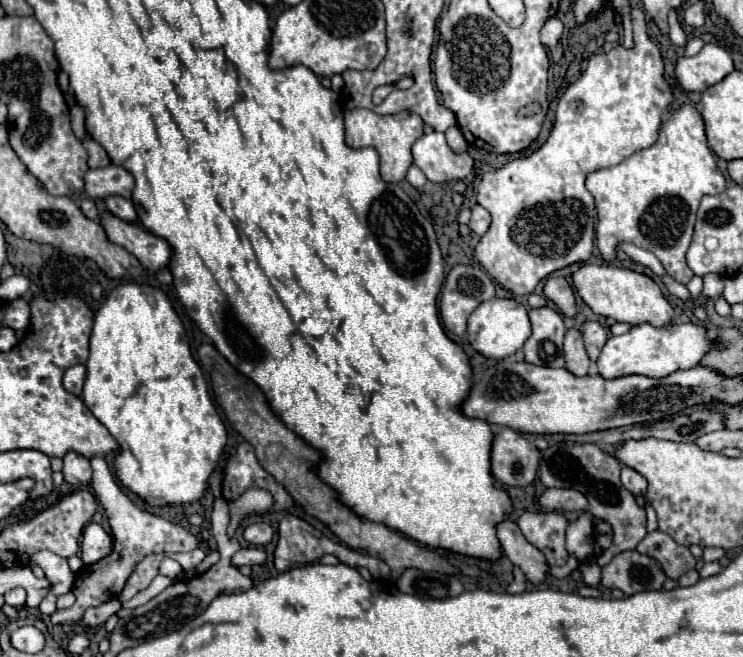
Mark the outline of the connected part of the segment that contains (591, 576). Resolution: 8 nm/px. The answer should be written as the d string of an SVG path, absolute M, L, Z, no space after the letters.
M594 560L580 564L582 580L584 580L588 586L598 586L598 584L600 584L600 570L602 570L602 568L600 568Z

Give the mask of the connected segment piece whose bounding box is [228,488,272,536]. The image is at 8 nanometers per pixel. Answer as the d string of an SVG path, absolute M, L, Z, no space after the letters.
M252 488L248 492L244 492L238 500L230 502L230 514L232 514L232 522L230 522L230 536L234 534L236 526L248 516L248 514L264 514L268 512L268 508L272 506L272 496L270 492L266 490L258 490L258 488Z

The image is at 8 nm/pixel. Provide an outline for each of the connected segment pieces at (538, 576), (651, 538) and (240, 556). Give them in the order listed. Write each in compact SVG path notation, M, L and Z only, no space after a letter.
M504 520L498 524L498 540L510 562L524 572L526 580L530 580L532 584L544 582L550 568L548 562L544 562L544 554L540 554L540 550L536 550L520 534L520 528L512 520Z
M660 530L648 532L644 540L636 546L636 550L640 554L648 554L650 558L658 560L662 564L664 574L670 580L678 580L682 574L686 574L696 566L696 560L690 554L690 550L686 546L676 544L668 534Z
M240 548L234 556L232 556L232 566L244 566L244 564L262 564L266 560L266 552L262 548Z

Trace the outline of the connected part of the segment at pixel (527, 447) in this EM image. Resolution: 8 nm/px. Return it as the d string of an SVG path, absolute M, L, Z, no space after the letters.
M504 428L492 444L492 476L504 486L528 486L536 478L540 450L520 432Z

